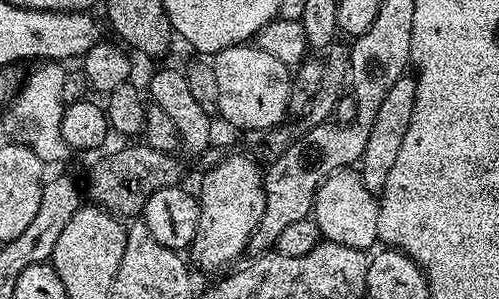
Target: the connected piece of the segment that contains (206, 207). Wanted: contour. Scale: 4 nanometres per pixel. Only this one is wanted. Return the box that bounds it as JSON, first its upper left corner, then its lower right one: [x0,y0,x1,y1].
[190,154,266,273]

